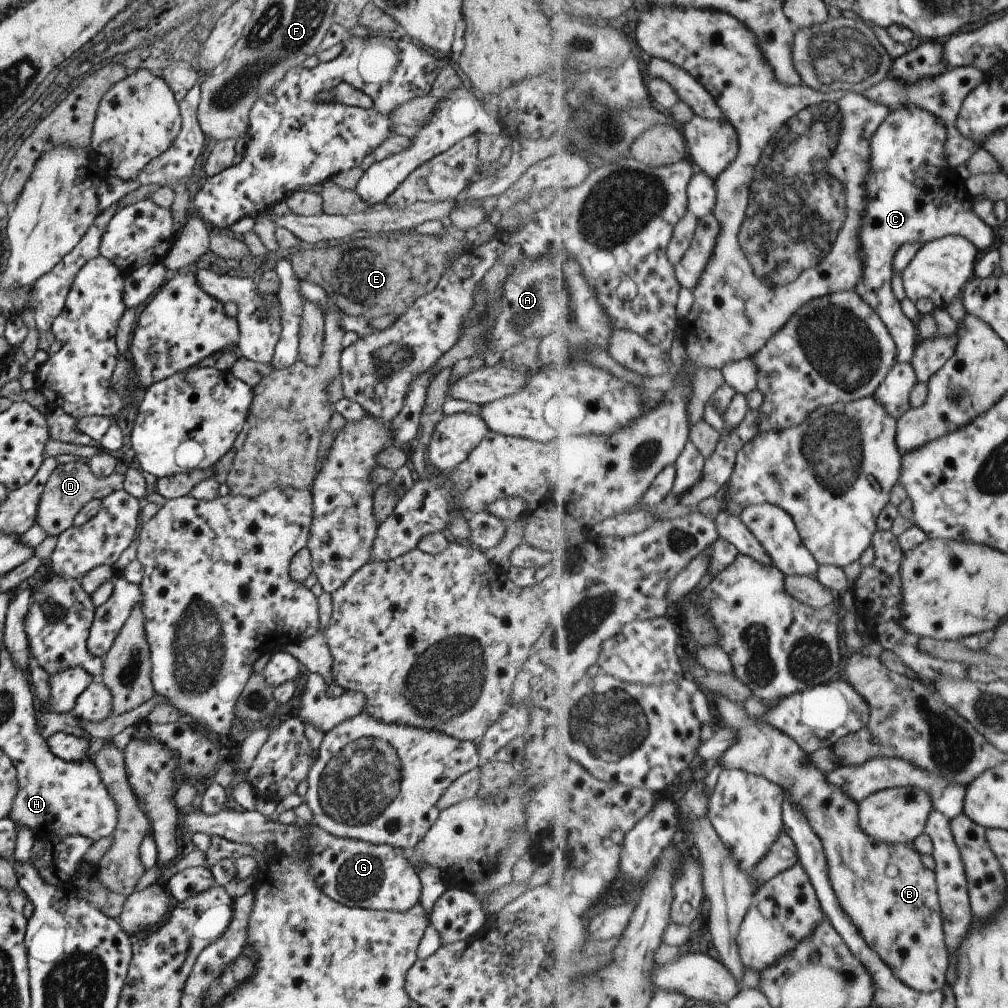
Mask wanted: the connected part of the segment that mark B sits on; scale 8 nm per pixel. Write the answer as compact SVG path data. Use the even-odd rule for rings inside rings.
M714 693L713 695L719 712L718 727L734 728L740 738L737 744L734 744L725 754L721 762L724 768L743 769L756 775L763 775L783 787L785 795L805 811L815 834L821 839L828 860L831 884L843 910L858 928L865 942L907 986L922 993L943 991L946 984L950 982L952 957L946 946L946 930L936 872L923 862L920 852L909 849L907 843L896 845L876 842L875 837L868 835L860 827L858 800L840 786L828 781L827 775L810 760L809 754L794 738L764 723L762 718L752 717L741 704L731 702L728 698Z

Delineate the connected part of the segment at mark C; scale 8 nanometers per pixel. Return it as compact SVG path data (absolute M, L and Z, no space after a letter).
M903 105L892 109L872 140L872 169L867 179L870 203L863 219L860 232L862 245L866 254L864 260L864 279L857 285L857 291L879 313L886 323L895 342L898 343L898 362L911 363L918 346L919 333L916 320L907 318L901 308L901 301L891 288L894 258L903 245L912 242L928 243L949 235L961 235L968 238L979 250L989 250L995 240L994 227L989 226L983 218L973 213L972 197L966 192L966 183L958 177L956 170L949 168L946 159L947 126L938 115L926 108L915 105Z

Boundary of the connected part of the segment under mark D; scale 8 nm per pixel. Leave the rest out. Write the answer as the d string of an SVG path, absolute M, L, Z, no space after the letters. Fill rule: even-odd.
M75 459L73 462L57 464L44 484L37 505L35 524L42 526L46 536L58 535L67 527L73 525L73 517L90 500L102 499L110 492L122 488L124 476L111 473L106 477L96 477L88 467L85 459Z

